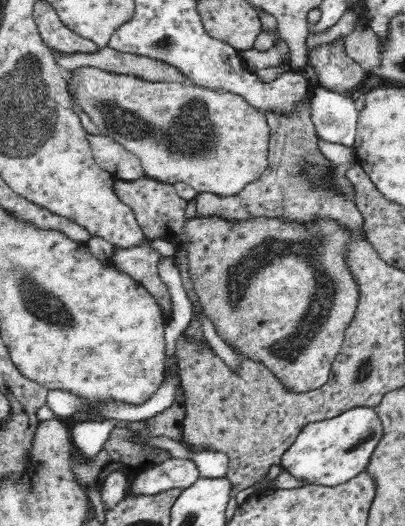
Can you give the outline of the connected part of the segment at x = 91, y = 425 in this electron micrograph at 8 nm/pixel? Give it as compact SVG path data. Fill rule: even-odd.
M87 420L77 422L69 430L74 445L77 445L85 454L92 456L101 451L113 427L114 422L111 421L93 422Z

